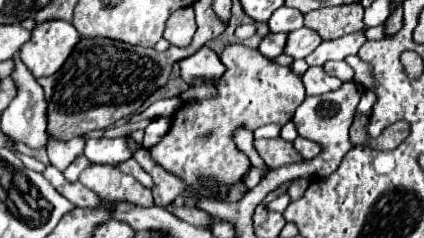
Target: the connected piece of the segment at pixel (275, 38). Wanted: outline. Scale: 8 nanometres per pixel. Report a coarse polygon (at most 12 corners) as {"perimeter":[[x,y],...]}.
{"perimeter":[[268,34],[258,50],[268,58],[284,54],[284,34]]}

